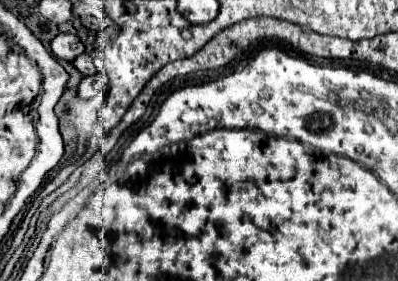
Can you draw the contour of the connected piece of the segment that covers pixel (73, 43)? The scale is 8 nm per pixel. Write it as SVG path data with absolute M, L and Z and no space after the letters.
M57 34L51 40L51 50L53 50L53 54L57 58L67 60L67 62L73 62L85 48L83 48L81 40L75 34Z

